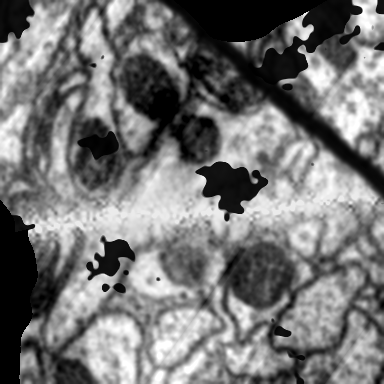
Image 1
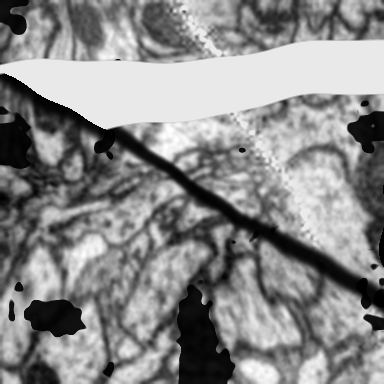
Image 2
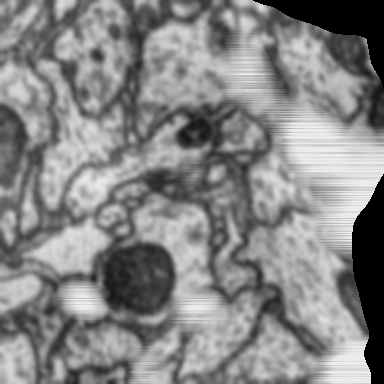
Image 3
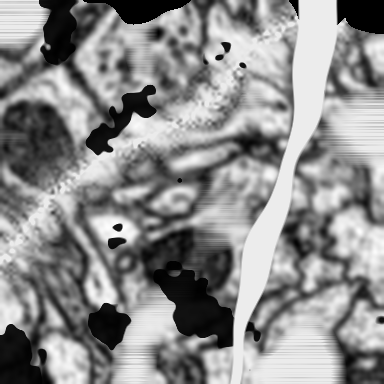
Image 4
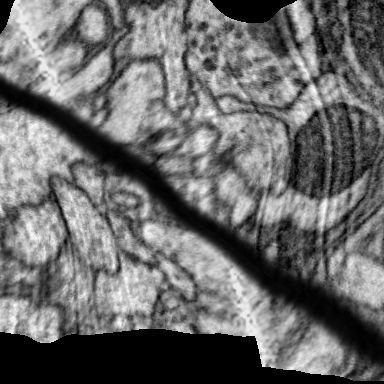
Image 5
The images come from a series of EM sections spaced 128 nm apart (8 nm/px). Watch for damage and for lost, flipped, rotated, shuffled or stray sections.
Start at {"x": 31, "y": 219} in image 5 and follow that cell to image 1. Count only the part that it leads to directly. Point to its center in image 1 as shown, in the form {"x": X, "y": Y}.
{"x": 328, "y": 383}

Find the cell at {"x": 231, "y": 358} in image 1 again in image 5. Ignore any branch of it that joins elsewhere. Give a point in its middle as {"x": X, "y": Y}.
{"x": 131, "y": 290}

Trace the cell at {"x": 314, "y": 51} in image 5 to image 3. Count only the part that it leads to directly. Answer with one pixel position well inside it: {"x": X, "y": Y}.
{"x": 96, "y": 53}

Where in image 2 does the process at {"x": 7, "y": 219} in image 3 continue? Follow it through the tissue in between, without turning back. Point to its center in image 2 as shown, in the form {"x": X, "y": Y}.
{"x": 74, "y": 166}

